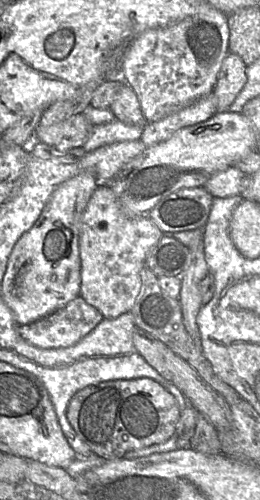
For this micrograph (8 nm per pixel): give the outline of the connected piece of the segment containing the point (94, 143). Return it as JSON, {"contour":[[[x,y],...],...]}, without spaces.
{"contour":[[[115,119],[110,123],[94,125],[90,137],[82,147],[89,152],[113,143],[137,140],[143,130],[144,127],[125,124]]]}

